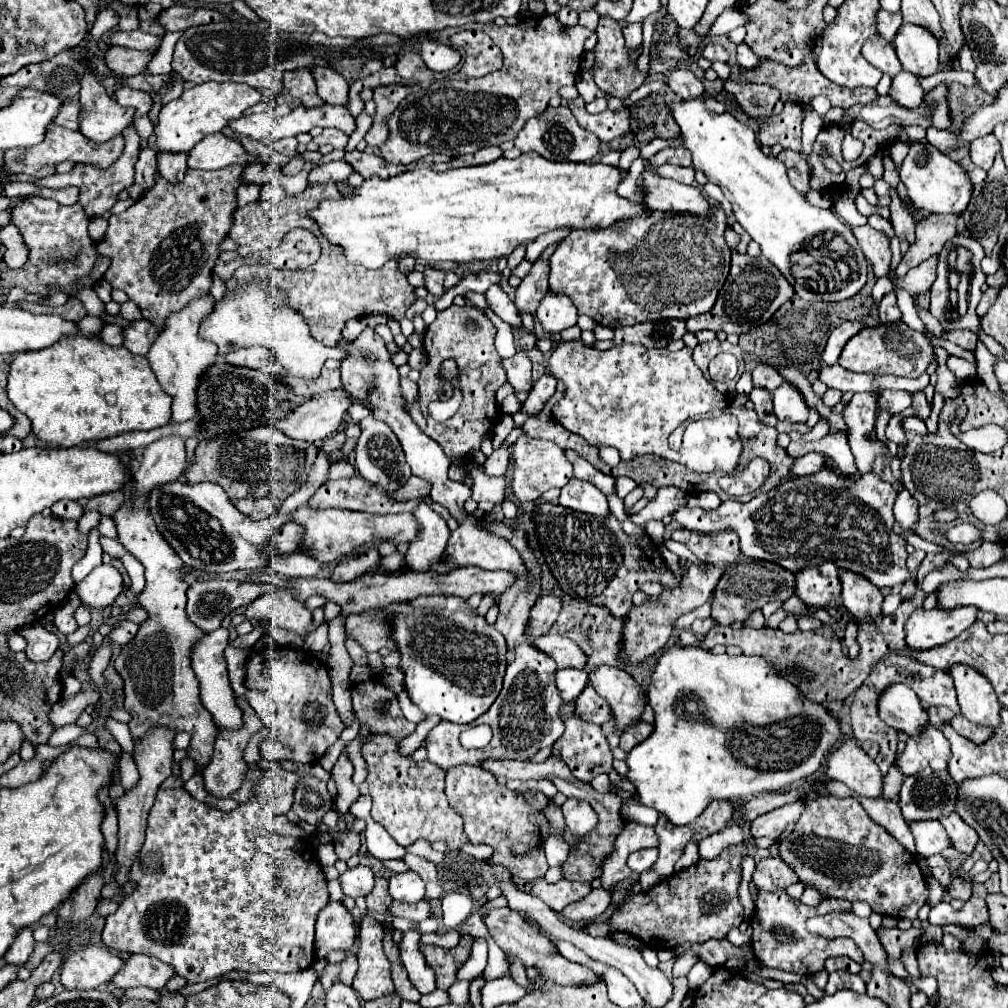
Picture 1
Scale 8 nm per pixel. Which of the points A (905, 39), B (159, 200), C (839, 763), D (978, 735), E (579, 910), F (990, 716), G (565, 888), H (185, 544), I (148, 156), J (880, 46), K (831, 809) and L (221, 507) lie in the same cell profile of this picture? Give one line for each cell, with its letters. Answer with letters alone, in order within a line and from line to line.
A
B
C
D
E
F
G
H L
I
J
K

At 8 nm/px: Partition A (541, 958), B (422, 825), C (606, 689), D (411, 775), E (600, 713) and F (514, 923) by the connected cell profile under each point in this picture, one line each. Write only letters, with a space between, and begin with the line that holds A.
A F
B D
C
E

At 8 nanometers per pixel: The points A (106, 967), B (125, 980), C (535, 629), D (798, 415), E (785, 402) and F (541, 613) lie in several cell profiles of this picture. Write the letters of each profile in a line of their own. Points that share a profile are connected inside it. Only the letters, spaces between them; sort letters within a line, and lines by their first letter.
A
B
C F
D E

